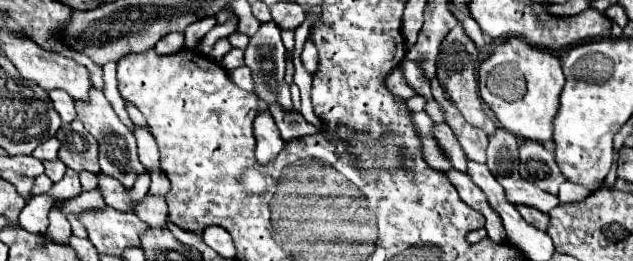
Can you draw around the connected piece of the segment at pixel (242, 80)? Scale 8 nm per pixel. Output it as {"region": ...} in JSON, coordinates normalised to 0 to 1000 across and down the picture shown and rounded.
{"region":[[[390,253],[365,268],[365,276],[362,276],[362,291],[365,291],[365,307],[368,307],[378,337],[384,337],[384,345],[400,352],[400,345],[403,345],[403,330],[406,330],[406,322],[403,322],[403,299],[400,299],[400,276],[397,276]]]}

